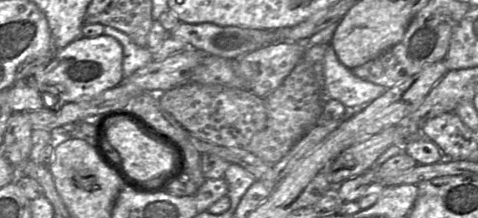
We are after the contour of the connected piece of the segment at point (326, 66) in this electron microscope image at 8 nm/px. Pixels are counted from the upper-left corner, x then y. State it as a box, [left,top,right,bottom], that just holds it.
[323,44,386,111]

